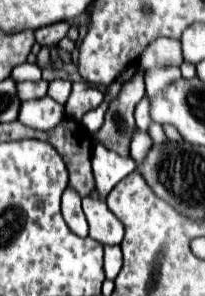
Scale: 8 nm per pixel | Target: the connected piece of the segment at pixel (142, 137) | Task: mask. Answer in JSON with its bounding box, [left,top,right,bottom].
[131,128,151,162]

